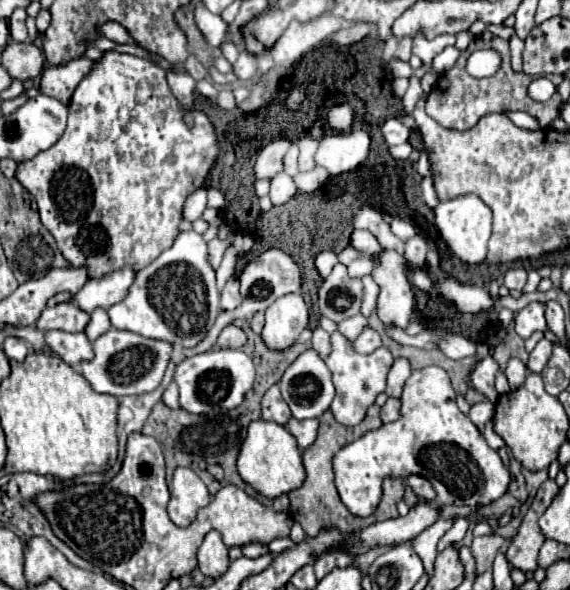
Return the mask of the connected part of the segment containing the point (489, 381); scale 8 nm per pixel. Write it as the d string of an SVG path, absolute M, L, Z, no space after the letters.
M487 357L475 367L475 371L469 377L469 385L473 389L479 389L481 393L485 393L491 403L497 401L497 391L495 391L495 375L497 373L499 373L497 361L493 357Z

